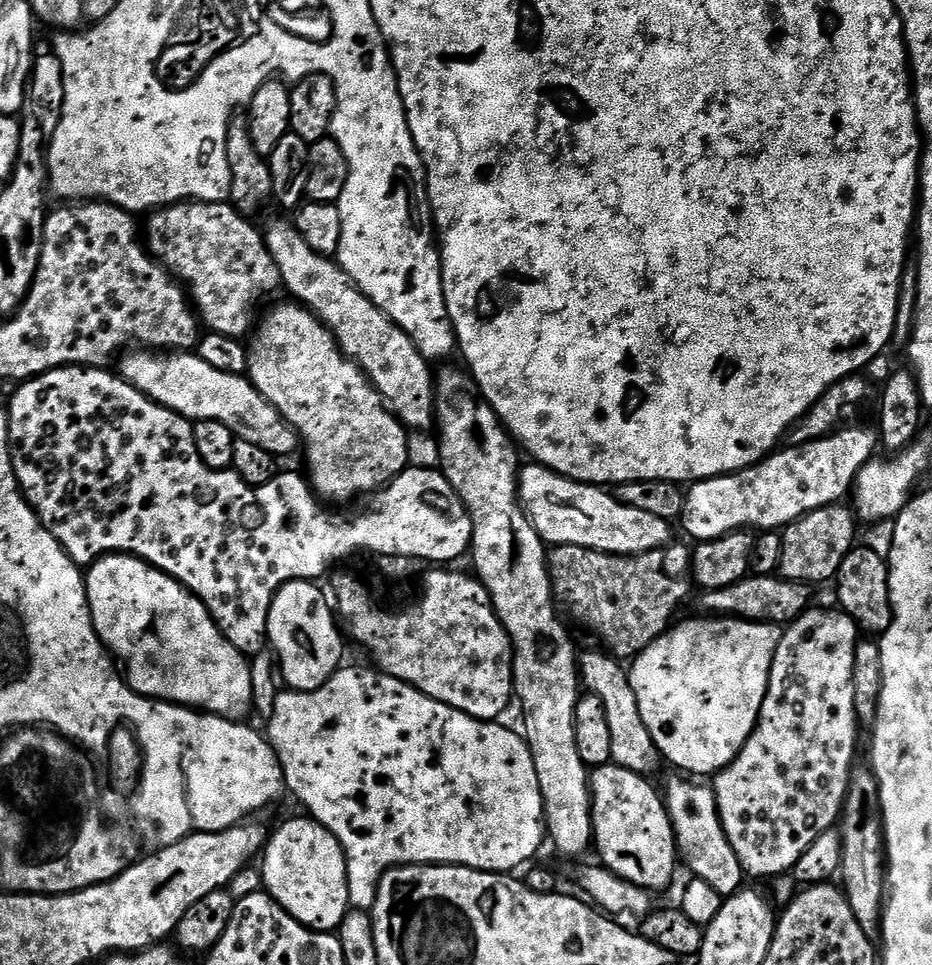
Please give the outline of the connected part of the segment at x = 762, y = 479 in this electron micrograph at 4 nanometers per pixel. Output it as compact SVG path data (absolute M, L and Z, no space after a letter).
M856 426L841 427L839 430L833 432L831 436L824 436L820 440L815 440L809 444L803 444L797 448L793 448L791 446L781 447L779 450L773 451L771 454L765 456L760 463L750 466L749 468L743 468L741 472L731 472L725 476L715 476L709 480L695 481L695 483L687 489L684 497L684 515L682 517L682 525L684 524L685 530L693 536L693 541L699 542L701 540L717 540L731 532L743 532L745 530L783 530L787 528L789 524L794 523L796 520L801 520L806 514L810 514L814 510L818 510L819 508L831 508L839 505L841 501L843 501L840 499L842 499L847 492L849 495L849 493L853 491L858 474L862 470L862 466L867 464L869 460L873 459L875 452L872 451L874 451L875 448L878 448L878 436L873 429L871 432L868 428L852 427Z

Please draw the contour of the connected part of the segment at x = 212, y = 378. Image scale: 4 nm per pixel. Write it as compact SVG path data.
M128 350L119 357L118 375L120 379L133 384L143 396L174 410L187 420L213 420L230 426L237 438L254 442L262 446L271 456L283 458L301 447L302 441L295 430L278 414L252 381L244 376L235 376L229 372L210 366L199 354L192 352L172 352L161 354L156 350Z

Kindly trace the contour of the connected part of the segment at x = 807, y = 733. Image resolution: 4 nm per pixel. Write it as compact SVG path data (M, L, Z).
M809 610L803 612L796 621L783 629L780 645L774 654L774 662L768 679L766 698L762 702L760 717L756 723L756 729L750 734L746 746L722 771L716 773L711 781L712 793L716 796L716 805L720 811L720 824L724 827L724 837L730 842L734 854L738 854L738 862L744 867L745 873L752 876L769 876L775 878L791 873L796 867L798 858L806 854L810 846L824 832L831 832L837 827L840 814L844 811L844 799L848 793L848 783L852 781L852 773L856 760L856 707L854 706L854 654L856 645L861 639L862 632L855 620L851 620L846 613L839 610L833 612L815 612Z

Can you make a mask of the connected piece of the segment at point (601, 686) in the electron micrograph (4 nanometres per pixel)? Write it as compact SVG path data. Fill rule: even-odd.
M607 651L588 652L579 657L578 671L583 687L591 695L602 698L602 710L606 710L606 723L610 725L611 763L622 766L631 772L652 774L658 761L658 753L650 738L650 730L646 730L646 722L642 722L642 714L638 714L638 698L634 698L634 690L628 681L628 668L617 657Z

